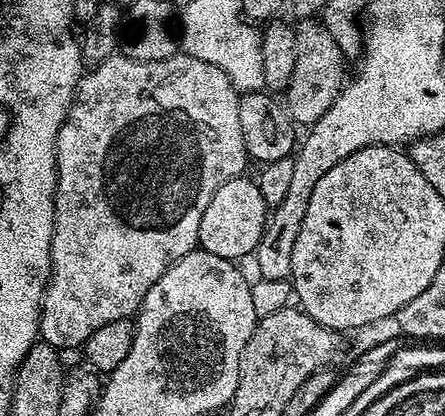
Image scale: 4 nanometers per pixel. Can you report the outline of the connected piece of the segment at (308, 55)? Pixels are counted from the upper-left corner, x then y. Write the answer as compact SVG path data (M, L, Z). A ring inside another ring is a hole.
M304 18L299 23L295 25L294 74L290 74L286 89L286 107L289 116L297 125L311 126L318 122L318 118L322 118L322 114L326 114L326 110L330 110L330 106L334 106L334 102L343 92L346 83L346 58L338 42L330 38L330 30L326 30L326 26L319 19Z

